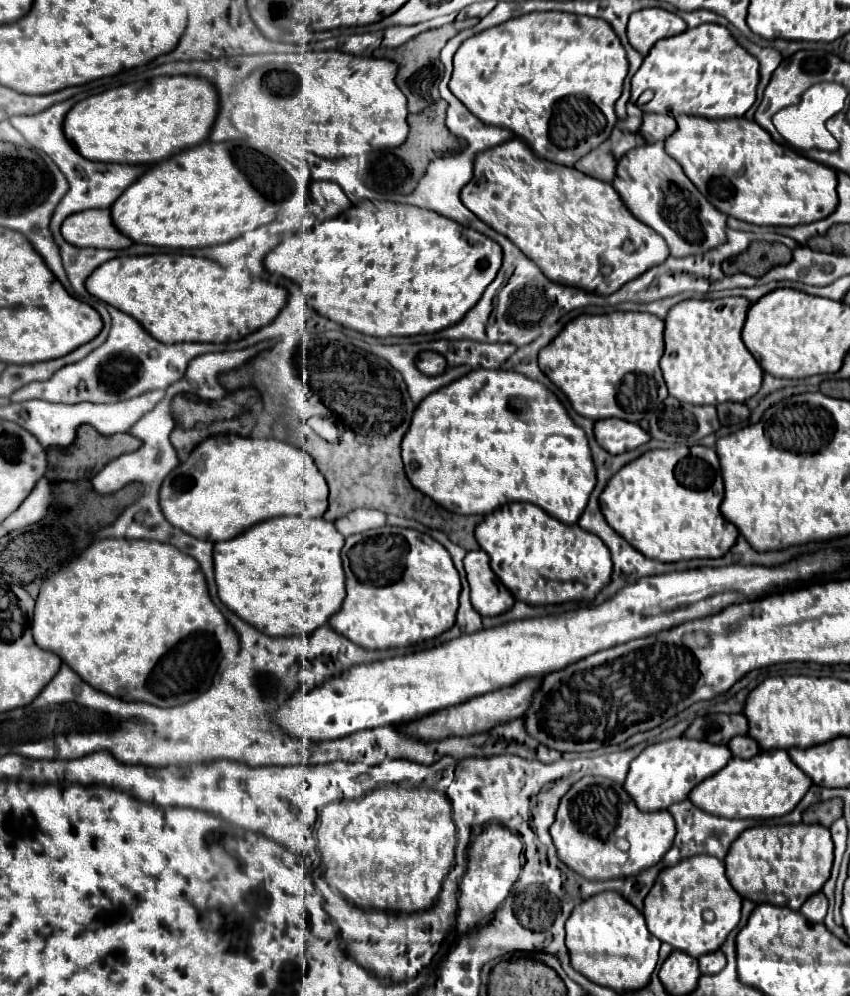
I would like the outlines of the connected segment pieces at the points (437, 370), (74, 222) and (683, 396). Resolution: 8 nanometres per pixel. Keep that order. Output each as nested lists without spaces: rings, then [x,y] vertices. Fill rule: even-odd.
[[[423,351],[423,353],[417,357],[417,367],[419,367],[421,373],[435,377],[435,375],[441,375],[441,373],[445,371],[447,363],[445,363],[445,357],[443,357],[443,355],[433,353],[433,351]]]
[[[89,209],[73,213],[61,225],[61,233],[65,241],[75,247],[127,249],[133,243],[113,227],[109,209]]]
[[[745,297],[725,299],[687,299],[677,303],[665,319],[665,355],[661,357],[661,371],[669,389],[669,395],[693,405],[719,405],[725,401],[751,399],[763,381],[763,369],[747,351],[741,341],[741,329],[745,325],[747,309],[751,303]]]

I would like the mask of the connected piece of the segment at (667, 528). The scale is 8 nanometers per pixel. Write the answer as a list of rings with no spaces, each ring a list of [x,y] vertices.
[[[675,447],[675,449],[653,449],[653,451],[647,451],[645,455],[637,457],[635,461],[627,463],[621,471],[617,471],[617,475],[613,475],[613,479],[607,483],[605,491],[601,493],[601,511],[603,511],[605,519],[607,519],[607,523],[621,537],[625,537],[629,543],[633,543],[633,547],[637,547],[637,551],[643,551],[645,557],[657,559],[657,561],[665,561],[665,563],[673,563],[673,561],[689,561],[689,559],[719,559],[735,545],[735,541],[739,537],[739,529],[733,527],[733,523],[729,523],[721,515],[721,511],[719,511],[721,501],[723,501],[723,477],[721,477],[721,467],[719,467],[719,459],[717,459],[715,449],[707,447],[707,461],[703,461],[703,459],[693,457],[689,447]]]

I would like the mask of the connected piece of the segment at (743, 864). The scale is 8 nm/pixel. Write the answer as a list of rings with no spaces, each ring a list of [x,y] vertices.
[[[823,825],[751,827],[739,835],[725,857],[727,877],[735,891],[755,903],[773,903],[799,911],[805,899],[825,885],[833,865],[831,833]]]

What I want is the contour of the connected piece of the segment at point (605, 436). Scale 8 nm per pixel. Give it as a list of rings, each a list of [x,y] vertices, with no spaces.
[[[601,419],[595,423],[595,437],[601,447],[613,455],[637,449],[647,443],[651,437],[637,423],[629,423],[623,419]]]

